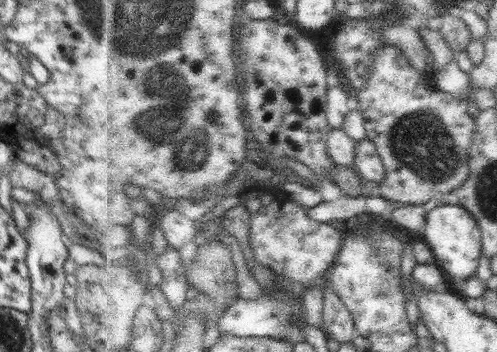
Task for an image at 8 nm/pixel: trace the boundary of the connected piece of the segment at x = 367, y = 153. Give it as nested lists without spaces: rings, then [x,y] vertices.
[[[370,138],[357,143],[355,167],[368,181],[377,182],[380,185],[386,179],[387,169],[383,157],[377,143],[374,143]]]

